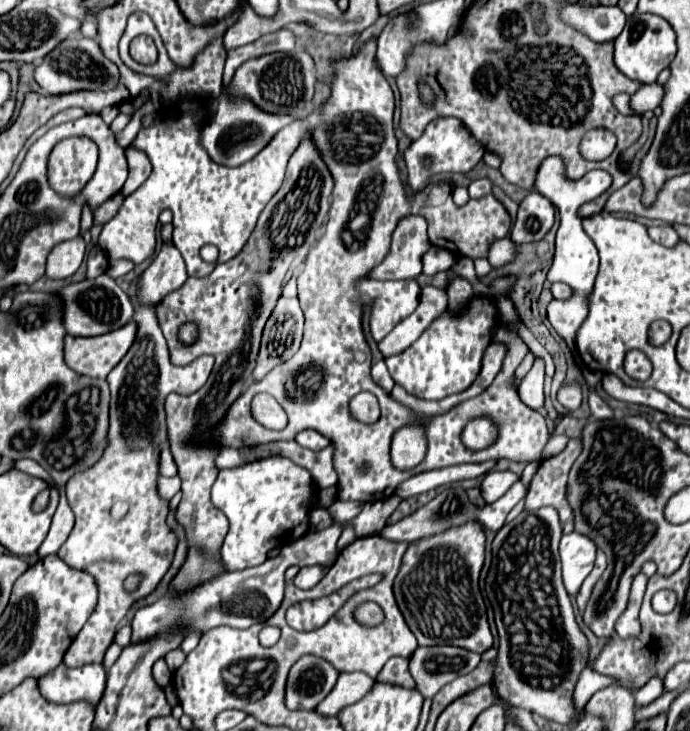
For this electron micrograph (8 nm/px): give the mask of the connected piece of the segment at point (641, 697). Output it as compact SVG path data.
M652 680L652 684L646 684L644 688L640 688L640 692L636 692L634 700L636 700L636 706L648 706L650 702L654 702L658 696L662 696L664 692L664 686L662 686L662 680Z

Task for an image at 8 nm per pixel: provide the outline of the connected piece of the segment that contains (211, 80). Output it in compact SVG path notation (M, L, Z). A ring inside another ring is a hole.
M136 12L128 18L128 26L124 30L124 36L120 40L120 58L124 60L124 64L128 68L132 68L134 72L140 72L140 74L148 74L154 78L154 84L148 88L150 92L150 100L154 104L156 110L164 110L168 108L170 104L178 102L180 98L190 98L190 96L200 96L200 98L218 98L220 92L222 92L222 72L224 72L224 62L226 62L226 48L222 44L222 36L220 38L214 38L212 42L208 42L204 46L202 52L196 54L194 62L188 66L188 68L180 68L176 66L170 58L168 58L168 52L162 44L162 38L160 36L152 36L152 40L156 42L156 48L158 48L158 62L152 65L142 65L136 62L133 58L130 58L128 54L128 46L132 42L134 36L138 34L148 34L148 26L138 26L138 20L148 20L146 14L142 12Z

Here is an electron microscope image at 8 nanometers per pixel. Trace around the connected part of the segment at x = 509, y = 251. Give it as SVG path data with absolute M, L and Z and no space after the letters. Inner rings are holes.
M504 238L504 240L496 240L496 244L492 244L490 248L490 254L488 254L488 262L494 266L494 268L502 268L506 264L510 264L514 258L516 258L516 246L512 244L510 238Z

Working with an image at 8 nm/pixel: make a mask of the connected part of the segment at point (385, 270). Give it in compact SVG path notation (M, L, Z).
M404 216L394 234L386 258L368 272L374 280L406 280L422 272L422 256L430 250L426 220L420 216Z

